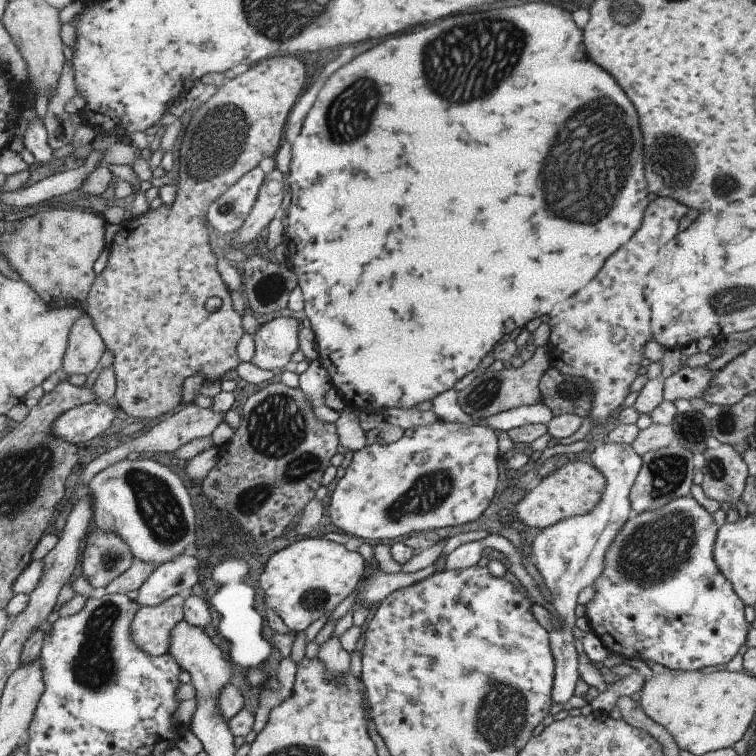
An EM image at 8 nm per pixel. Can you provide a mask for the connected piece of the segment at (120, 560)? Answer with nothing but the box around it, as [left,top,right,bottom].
[82,528,136,588]

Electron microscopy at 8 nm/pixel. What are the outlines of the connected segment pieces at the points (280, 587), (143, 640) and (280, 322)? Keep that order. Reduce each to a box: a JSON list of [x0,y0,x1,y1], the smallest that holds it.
[[260,538,366,631],[132,595,187,657],[252,316,300,372]]

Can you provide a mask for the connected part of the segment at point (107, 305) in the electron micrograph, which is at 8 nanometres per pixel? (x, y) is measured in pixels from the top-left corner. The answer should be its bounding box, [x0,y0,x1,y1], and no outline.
[87,60,307,419]

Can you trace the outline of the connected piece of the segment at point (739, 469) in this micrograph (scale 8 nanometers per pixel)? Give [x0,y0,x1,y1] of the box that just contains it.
[700,445,746,504]

